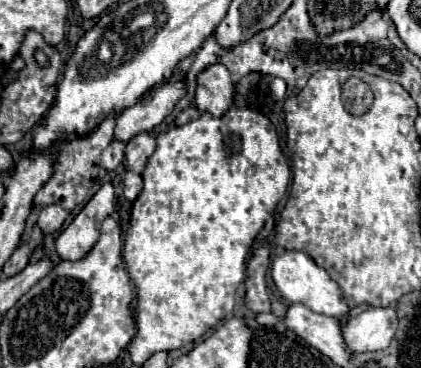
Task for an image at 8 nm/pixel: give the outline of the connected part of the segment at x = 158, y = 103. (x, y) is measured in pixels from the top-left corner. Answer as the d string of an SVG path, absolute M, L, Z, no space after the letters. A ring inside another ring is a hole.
M183 81L165 83L163 87L147 91L139 99L139 103L135 103L133 107L127 107L123 113L117 115L115 139L121 139L121 143L127 143L135 135L143 131L151 131L173 111L175 103L183 95L185 95Z

